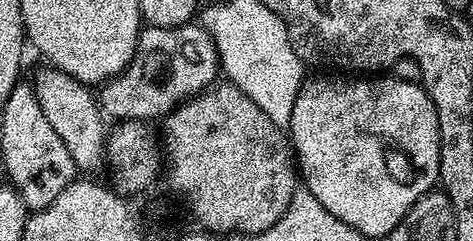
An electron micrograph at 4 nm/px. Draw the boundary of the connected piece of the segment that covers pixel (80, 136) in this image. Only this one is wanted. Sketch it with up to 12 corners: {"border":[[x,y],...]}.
{"border":[[49,64],[36,100],[79,171],[103,169],[108,122],[87,83]]}

